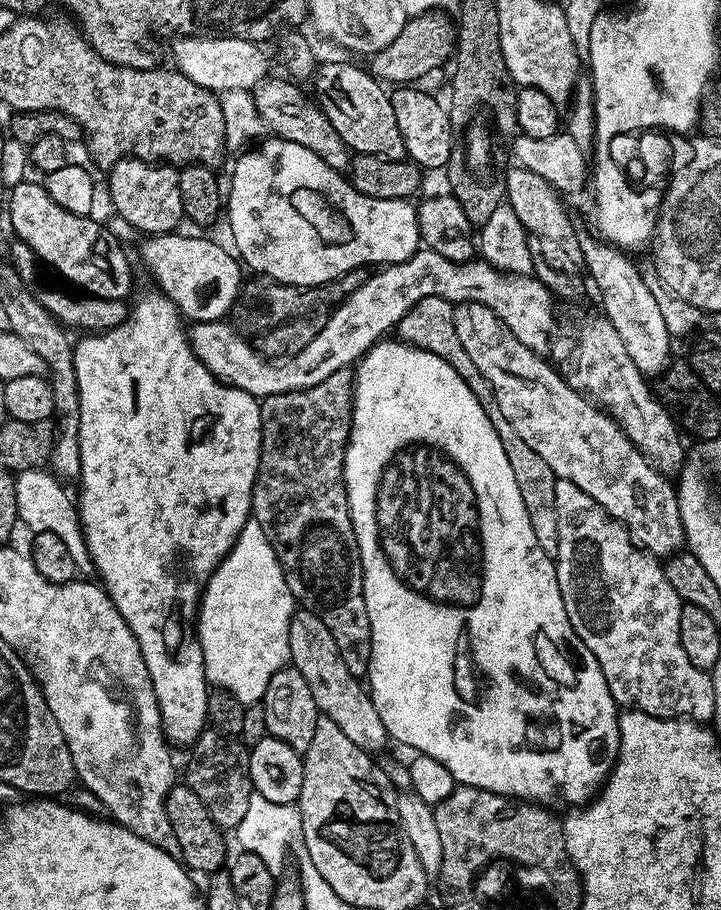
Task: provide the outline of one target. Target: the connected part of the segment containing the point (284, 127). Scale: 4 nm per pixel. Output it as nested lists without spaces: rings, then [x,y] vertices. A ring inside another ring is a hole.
[[[265,78],[257,84],[252,92],[253,100],[257,104],[258,114],[265,123],[267,131],[273,137],[298,142],[298,146],[306,146],[326,162],[326,166],[337,170],[347,169],[350,163],[350,150],[342,142],[338,130],[330,126],[330,118],[321,110],[311,95],[306,96],[299,83],[291,79],[272,80]]]

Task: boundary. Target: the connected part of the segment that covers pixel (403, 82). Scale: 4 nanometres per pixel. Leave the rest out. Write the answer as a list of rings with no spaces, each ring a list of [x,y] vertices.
[[[443,11],[424,12],[421,16],[413,16],[406,22],[406,26],[402,26],[402,34],[398,34],[398,38],[394,38],[394,42],[390,42],[390,46],[386,46],[381,52],[371,53],[370,71],[377,80],[388,86],[412,86],[423,76],[428,76],[431,72],[436,72],[444,63],[453,59],[456,51],[456,24],[453,17],[445,14]]]

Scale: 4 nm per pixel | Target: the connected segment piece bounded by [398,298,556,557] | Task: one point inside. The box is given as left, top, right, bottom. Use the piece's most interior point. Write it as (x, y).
(429, 325)

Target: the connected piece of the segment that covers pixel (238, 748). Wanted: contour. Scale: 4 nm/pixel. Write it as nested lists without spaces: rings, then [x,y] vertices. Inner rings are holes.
[[[205,730],[191,745],[186,783],[206,806],[210,818],[221,830],[235,830],[246,814],[246,805],[254,791],[250,778],[249,749],[239,739],[224,736],[215,730]]]

